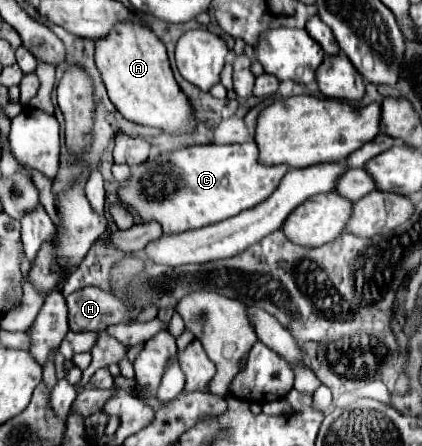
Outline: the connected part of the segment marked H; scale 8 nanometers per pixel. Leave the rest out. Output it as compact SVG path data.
M98 287L78 289L66 297L66 303L72 331L104 331L108 325L130 319L128 307Z

